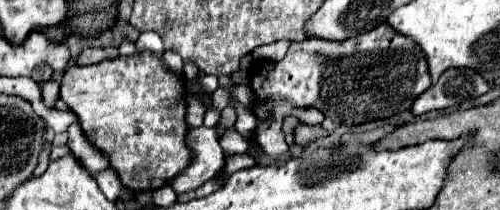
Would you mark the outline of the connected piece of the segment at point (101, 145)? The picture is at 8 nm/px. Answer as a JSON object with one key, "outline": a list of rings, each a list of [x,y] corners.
{"outline":[[[141,51],[87,67],[73,65],[61,79],[61,99],[77,115],[87,141],[111,159],[125,189],[155,191],[191,165],[183,75],[171,71],[155,53]]]}

